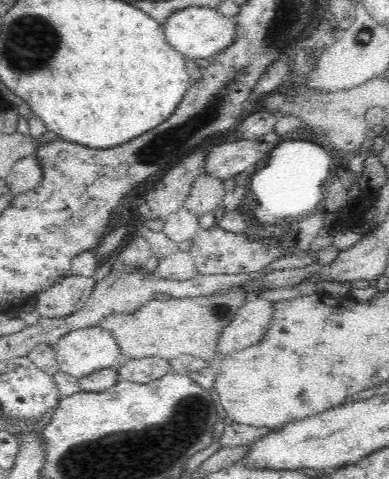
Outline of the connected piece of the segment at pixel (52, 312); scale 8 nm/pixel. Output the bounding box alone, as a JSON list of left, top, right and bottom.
[36,275,100,318]

